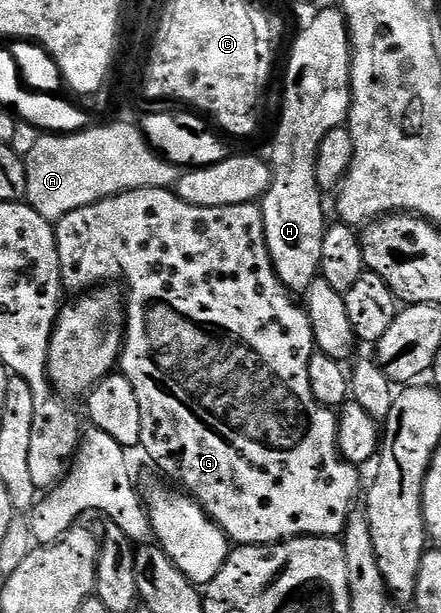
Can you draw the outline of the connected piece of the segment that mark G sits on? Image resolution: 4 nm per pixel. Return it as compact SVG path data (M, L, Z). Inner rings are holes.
M137 188L120 193L114 197L108 197L102 201L91 203L87 207L79 207L67 215L63 215L61 221L56 222L55 232L57 234L57 250L59 251L59 267L61 268L61 284L73 292L73 295L80 295L94 287L104 286L106 283L117 283L113 281L123 281L129 291L124 298L125 313L128 318L125 331L125 348L121 350L121 359L119 362L120 372L131 383L135 390L135 399L139 399L139 419L141 420L141 443L140 448L145 449L145 453L166 473L169 477L174 477L178 481L176 484L184 489L184 492L193 500L199 502L205 508L205 514L216 523L216 525L225 532L234 546L239 545L274 545L280 541L290 541L292 537L335 537L340 538L345 532L345 524L349 514L354 512L355 505L353 500L357 497L357 492L361 489L361 477L358 466L352 465L341 456L341 448L337 445L337 423L338 414L329 409L326 405L320 405L311 391L311 375L309 374L309 364L311 355L315 351L313 339L312 323L308 312L299 304L292 301L294 298L287 292L285 285L277 278L277 272L273 266L271 255L267 251L267 239L265 238L265 223L261 214L260 204L241 203L239 205L228 205L227 207L199 207L187 203L172 188Z

